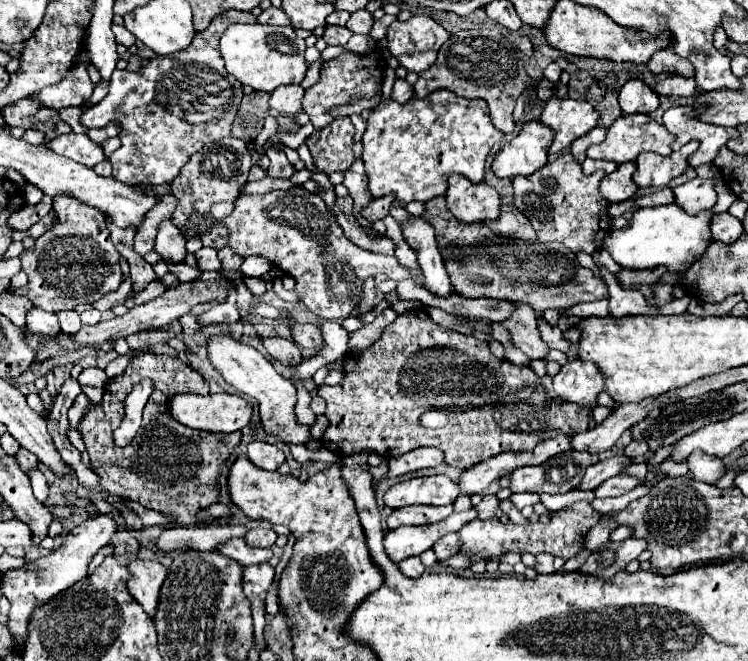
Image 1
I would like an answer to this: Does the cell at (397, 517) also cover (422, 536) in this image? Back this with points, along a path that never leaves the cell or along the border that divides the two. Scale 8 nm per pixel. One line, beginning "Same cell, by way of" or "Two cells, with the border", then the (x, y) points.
Two cells, with the border (389, 530), (397, 529), (401, 526), (429, 526), (432, 523), (442, 522), (454, 512)

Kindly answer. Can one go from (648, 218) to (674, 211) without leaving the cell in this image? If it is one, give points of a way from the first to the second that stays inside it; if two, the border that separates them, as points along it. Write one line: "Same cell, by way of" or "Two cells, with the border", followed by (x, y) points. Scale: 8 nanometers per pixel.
Same cell, by way of (661, 213)

